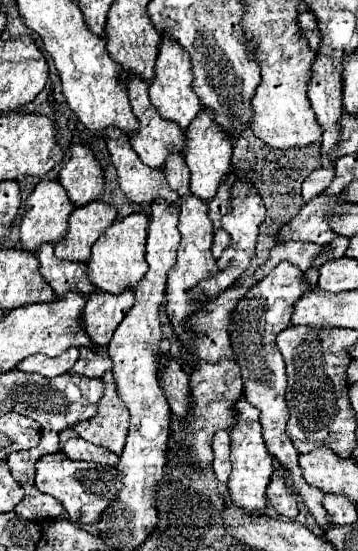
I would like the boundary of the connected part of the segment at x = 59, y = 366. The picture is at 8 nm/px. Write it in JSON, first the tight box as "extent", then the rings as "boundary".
{"extent":[18,348,78,378],"boundary":[[[68,348],[60,356],[54,356],[54,358],[48,358],[44,354],[28,356],[26,360],[22,360],[18,364],[18,370],[22,370],[22,372],[38,372],[42,376],[54,378],[54,376],[60,376],[60,374],[68,372],[76,364],[76,360],[78,360],[78,348]]]}

